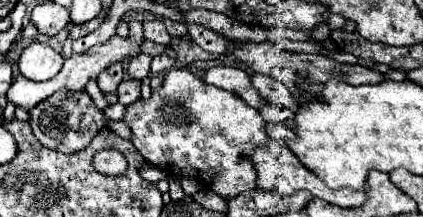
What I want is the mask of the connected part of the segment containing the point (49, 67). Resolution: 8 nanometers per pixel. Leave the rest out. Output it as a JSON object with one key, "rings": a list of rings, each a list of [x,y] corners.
{"rings":[[[32,42],[24,48],[20,56],[20,72],[30,80],[50,80],[54,78],[64,64],[64,58],[48,44]]]}

